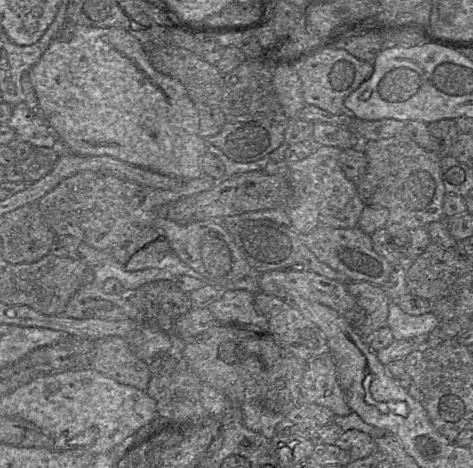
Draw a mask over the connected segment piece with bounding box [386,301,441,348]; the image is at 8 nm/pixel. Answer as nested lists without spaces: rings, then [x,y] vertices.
[[[391,301],[386,325],[391,329],[395,340],[408,340],[417,347],[433,348],[424,346],[424,342],[440,322],[433,312],[418,316],[409,315],[402,311],[396,301]]]

